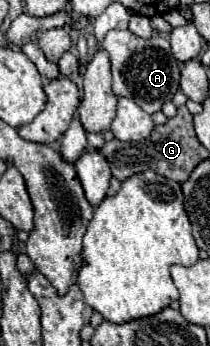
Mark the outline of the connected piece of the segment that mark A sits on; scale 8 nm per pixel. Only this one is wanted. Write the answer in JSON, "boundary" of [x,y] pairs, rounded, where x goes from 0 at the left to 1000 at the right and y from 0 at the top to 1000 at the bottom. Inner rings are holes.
{"boundary":[[[529,87],[510,92],[481,139],[519,150],[529,202],[538,202],[538,266],[548,277],[624,283],[700,329],[738,329],[776,312],[786,295],[824,283],[852,260],[852,185],[814,156],[805,116],[786,104],[719,104],[710,116],[624,98],[614,87]],[[710,127],[710,162],[700,162]]]}

